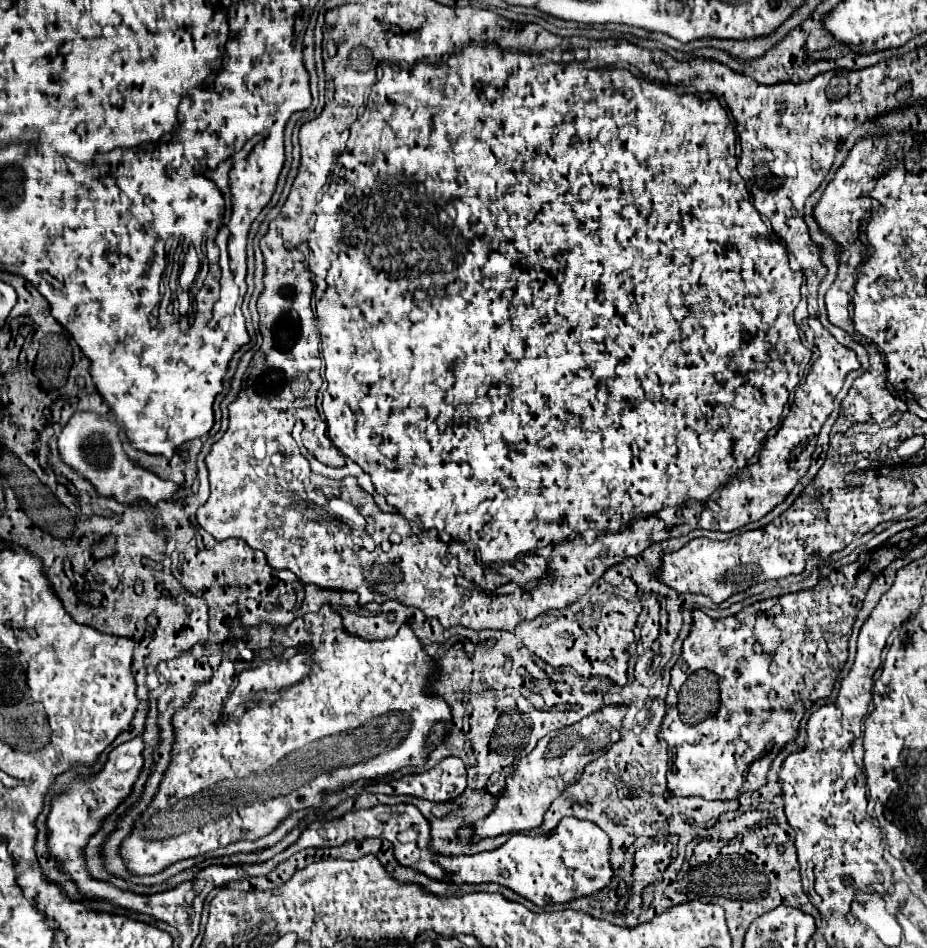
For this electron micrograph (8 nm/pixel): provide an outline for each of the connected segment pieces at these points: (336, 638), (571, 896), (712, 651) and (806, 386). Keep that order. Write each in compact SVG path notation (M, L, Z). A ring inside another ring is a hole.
M324 605L318 613L304 615L304 621L298 619L292 625L274 630L267 624L261 624L249 629L242 639L247 643L244 649L232 649L230 655L224 655L214 677L200 685L194 697L174 715L172 723L176 743L172 749L172 763L152 805L146 813L142 813L130 837L122 843L122 857L128 861L128 869L136 875L160 873L176 861L196 857L236 841L256 841L258 837L264 837L276 829L278 823L292 811L320 807L326 789L342 789L344 785L358 781L360 775L364 781L372 781L392 775L408 765L420 767L434 749L426 745L430 727L436 721L450 721L450 707L446 701L424 693L424 685L432 673L432 661L422 651L420 641L414 637L408 625L402 625L392 639L364 641L360 637L346 635L340 615L334 613L332 607ZM288 647L310 647L316 667L308 677L304 677L310 671L304 659L310 655L310 651L300 649L292 659L272 657L262 667L252 667L240 673L236 693L230 693L236 661L244 661L251 666L260 649L270 649L270 655L284 655ZM276 691L280 691L280 697L274 703L266 705L254 701L246 707L244 717L236 719L236 723L222 721L222 709L228 717L236 711L236 705L250 699L262 699L266 693ZM394 711L400 711L400 723L388 723L386 733L382 723L366 723Z
M564 817L558 827L548 833L548 835L512 835L502 847L496 851L484 851L478 855L460 855L452 857L454 861L460 863L460 871L456 871L456 883L498 883L506 885L508 889L516 891L520 897L532 901L534 905L544 905L548 901L552 903L568 903L578 897L588 897L604 887L610 885L612 881L612 865L610 865L610 837L592 821L582 821L576 817Z
M864 561L858 565L844 567L840 571L832 571L828 577L820 577L820 581L812 589L784 595L784 603L772 603L772 599L752 603L738 615L724 619L712 619L698 609L692 611L694 623L690 635L682 645L682 655L672 667L672 671L683 671L692 675L700 669L706 669L714 673L718 681L718 707L716 721L686 725L682 723L678 711L678 719L674 719L672 725L666 721L664 727L658 731L658 737L666 741L668 749L676 753L676 759L672 759L672 769L668 771L670 795L728 801L736 799L746 791L756 791L766 785L766 775L772 761L784 749L786 743L796 739L798 725L806 709L810 709L818 699L828 697L832 693L836 671L838 676L848 659L848 639L856 621L856 613L860 611L866 591L874 579L872 569L874 563ZM784 607L788 607L788 633L776 626L778 619L784 617ZM740 659L746 659L746 663L742 665Z
M812 313L808 319L806 319L806 327L804 327L804 335L810 343L816 345L818 349L818 359L814 361L814 365L810 367L810 373L806 375L804 383L798 385L796 389L796 395L820 395L820 427L824 425L824 421L828 419L828 415L832 413L832 403L834 403L834 397L838 395L838 391L842 389L844 385L844 379L850 371L858 369L860 363L856 359L856 353L844 345L840 345L822 325L820 321L816 321L816 315Z

